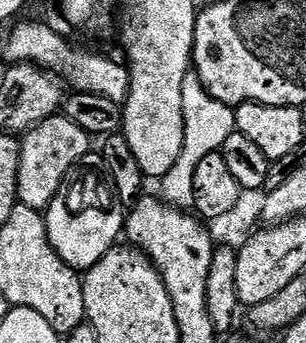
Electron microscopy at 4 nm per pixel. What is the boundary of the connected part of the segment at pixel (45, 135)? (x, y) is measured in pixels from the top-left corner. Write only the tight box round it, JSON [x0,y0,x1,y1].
[17,113,93,212]

